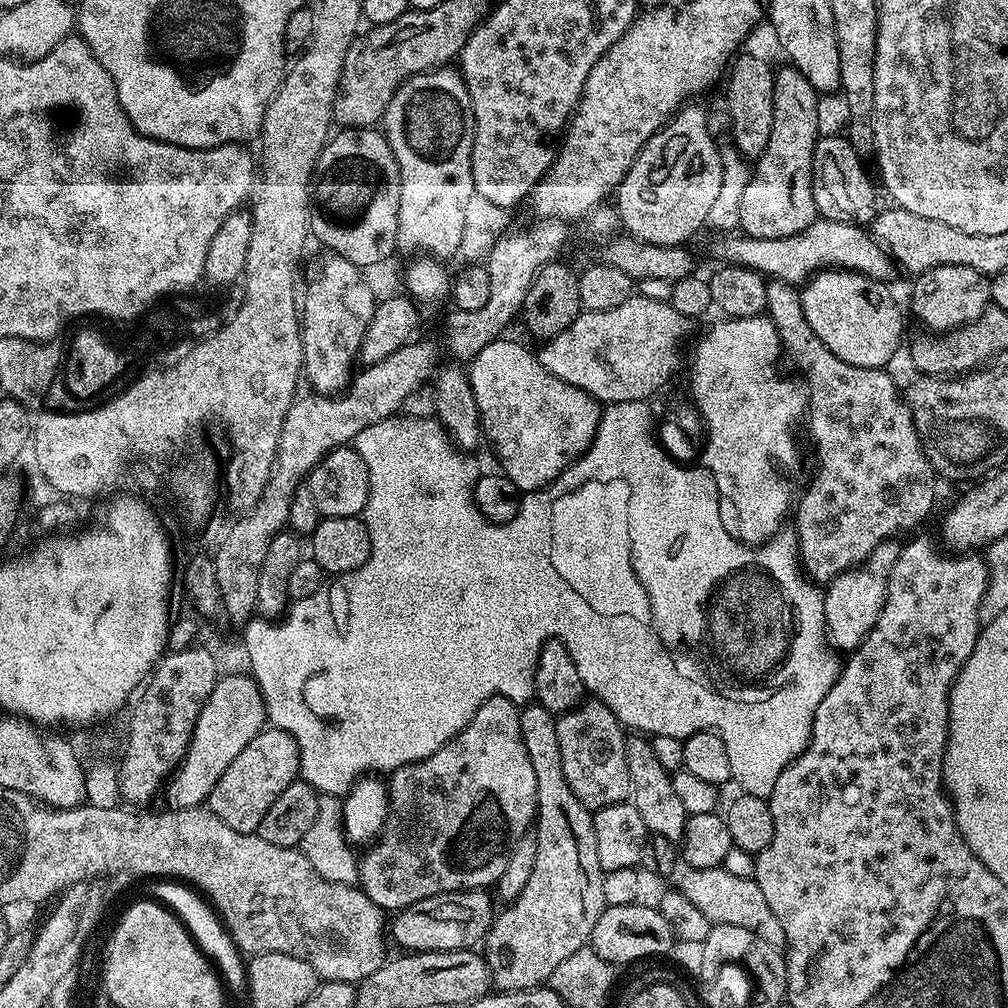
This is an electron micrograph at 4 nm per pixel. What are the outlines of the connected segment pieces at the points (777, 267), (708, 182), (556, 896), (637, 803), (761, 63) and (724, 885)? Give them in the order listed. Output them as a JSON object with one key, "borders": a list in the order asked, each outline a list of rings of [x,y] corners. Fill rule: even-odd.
{"borders":[[[[817,218],[806,230],[787,238],[758,238],[747,234],[728,234],[717,246],[716,252],[725,256],[725,261],[753,268],[765,278],[773,278],[793,286],[805,283],[813,274],[821,270],[843,270],[857,272],[872,280],[891,281],[893,261],[887,252],[880,248],[867,227],[847,224],[837,220]]],[[[696,102],[685,103],[664,127],[646,141],[614,193],[614,207],[619,212],[619,223],[624,228],[628,227],[625,229],[631,235],[646,243],[684,246],[700,227],[709,223],[708,214],[723,180],[721,149],[712,141],[707,110],[700,104],[692,103]]],[[[529,702],[520,708],[520,729],[526,746],[526,754],[534,766],[536,775],[536,857],[534,870],[530,870],[530,882],[516,900],[507,905],[504,913],[497,915],[482,941],[482,952],[492,973],[491,987],[496,992],[531,992],[551,981],[558,962],[570,958],[574,950],[585,947],[591,941],[594,922],[604,913],[604,878],[606,873],[598,862],[598,842],[594,842],[592,812],[570,790],[566,774],[562,774],[562,756],[556,733],[557,717],[540,704]],[[576,836],[584,836],[584,860],[580,857],[580,844]]],[[[632,734],[625,739],[626,770],[630,770],[630,802],[642,814],[642,822],[646,822],[649,833],[660,836],[665,842],[677,842],[684,839],[684,827],[689,814],[682,806],[678,794],[674,794],[671,775],[664,769],[662,762],[658,762],[652,749],[651,739],[640,734]]],[[[741,51],[731,61],[726,72],[726,78],[728,74],[728,120],[732,123],[733,141],[731,140],[731,143],[736,151],[744,158],[750,158],[750,156],[756,158],[764,151],[764,144],[768,140],[772,125],[774,68],[771,68],[762,57],[755,56],[752,52],[743,52]]],[[[722,866],[715,868],[693,868],[689,867],[688,885],[686,891],[690,902],[706,914],[706,918],[713,925],[729,924],[730,926],[742,926],[754,934],[758,934],[767,944],[780,946],[784,944],[784,931],[762,890],[757,886],[755,879],[746,877],[735,877]]]]}

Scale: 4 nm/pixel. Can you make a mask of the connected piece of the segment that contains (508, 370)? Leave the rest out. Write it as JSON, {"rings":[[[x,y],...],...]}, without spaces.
{"rings":[[[501,338],[490,342],[490,346],[482,346],[466,373],[477,402],[483,435],[500,459],[499,471],[508,476],[521,493],[527,494],[538,492],[558,479],[560,473],[591,446],[600,425],[602,408],[590,394],[578,390],[578,386],[570,386],[570,382],[562,382],[562,378],[550,374],[533,349],[531,352],[526,345],[508,339]]]}

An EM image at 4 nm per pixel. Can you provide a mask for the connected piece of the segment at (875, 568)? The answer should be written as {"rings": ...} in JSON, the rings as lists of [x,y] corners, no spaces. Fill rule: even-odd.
{"rings":[[[885,542],[868,555],[862,566],[848,566],[838,575],[827,581],[823,589],[824,627],[830,637],[833,649],[850,654],[863,642],[865,634],[872,628],[882,606],[888,589],[888,579],[896,564],[897,549]]]}

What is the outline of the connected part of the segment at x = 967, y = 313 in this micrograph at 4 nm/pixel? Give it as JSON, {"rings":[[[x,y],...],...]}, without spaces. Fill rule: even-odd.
{"rings":[[[943,264],[919,273],[912,292],[912,312],[932,328],[967,326],[984,312],[990,302],[990,280],[985,273],[970,266]]]}

